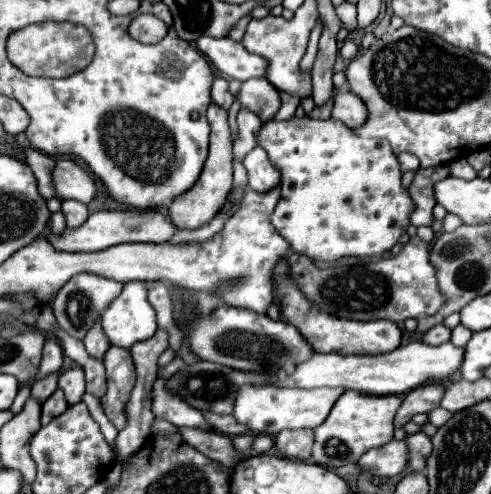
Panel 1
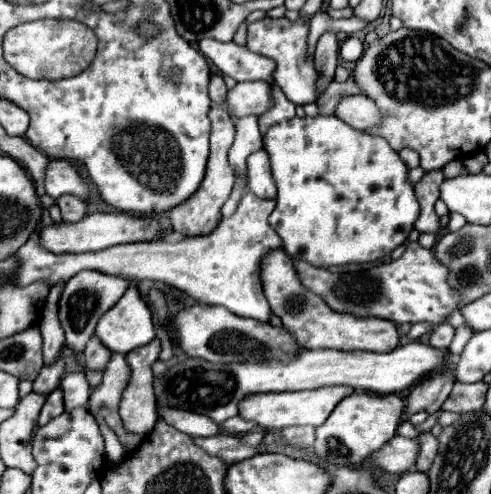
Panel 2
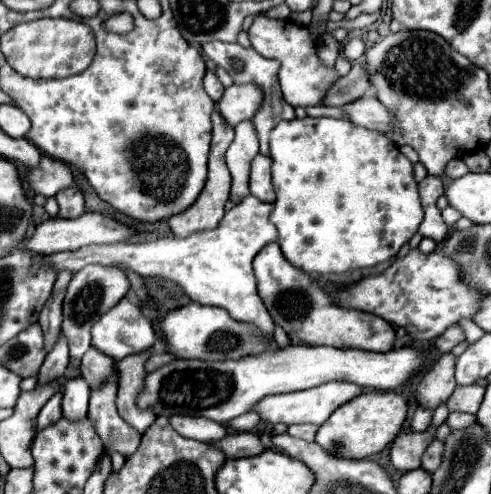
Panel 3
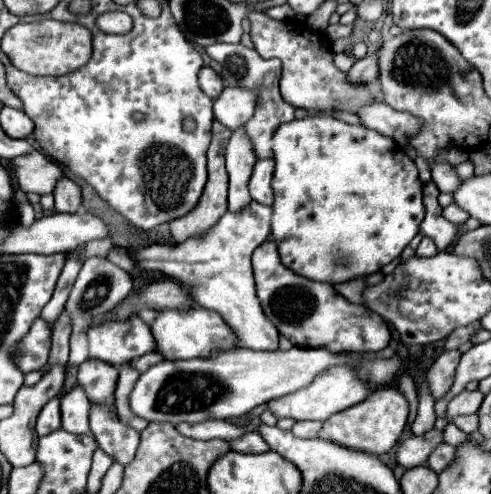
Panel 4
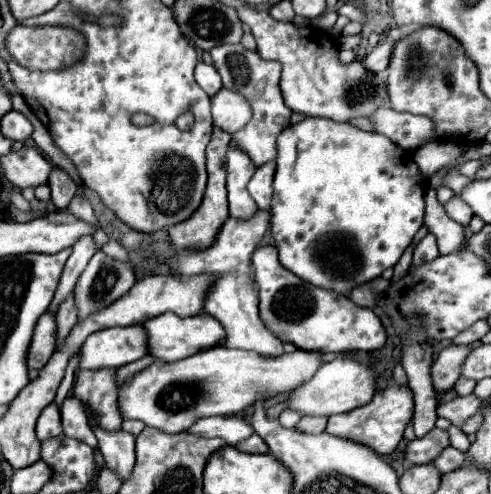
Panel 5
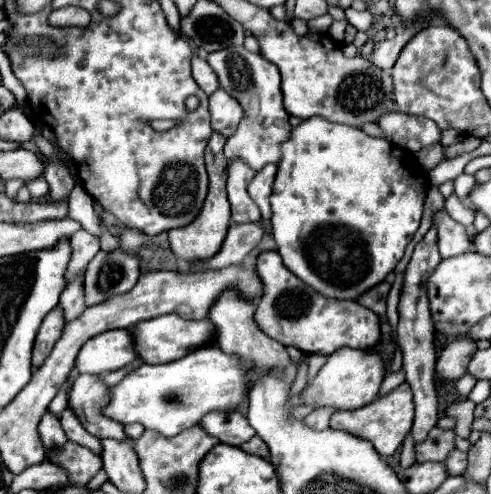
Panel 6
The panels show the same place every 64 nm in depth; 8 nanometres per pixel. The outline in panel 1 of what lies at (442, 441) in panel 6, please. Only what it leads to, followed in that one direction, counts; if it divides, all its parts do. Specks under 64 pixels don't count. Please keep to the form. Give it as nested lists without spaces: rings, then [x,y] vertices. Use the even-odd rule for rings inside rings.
[[[392,440],[380,448],[372,448],[364,452],[364,456],[356,462],[362,472],[372,476],[396,476],[406,470],[408,448],[404,440]]]

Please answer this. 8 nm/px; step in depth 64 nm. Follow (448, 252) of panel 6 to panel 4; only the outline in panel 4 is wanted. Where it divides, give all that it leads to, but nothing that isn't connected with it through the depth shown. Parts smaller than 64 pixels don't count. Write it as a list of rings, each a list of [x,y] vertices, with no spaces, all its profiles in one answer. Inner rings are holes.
[[[430,180],[430,182],[424,182],[422,184],[422,194],[424,194],[424,208],[426,208],[426,216],[420,224],[420,232],[428,238],[432,238],[438,246],[438,250],[448,250],[452,246],[452,242],[456,240],[456,234],[458,234],[458,226],[448,222],[444,216],[442,216],[442,208],[438,204],[438,186]]]

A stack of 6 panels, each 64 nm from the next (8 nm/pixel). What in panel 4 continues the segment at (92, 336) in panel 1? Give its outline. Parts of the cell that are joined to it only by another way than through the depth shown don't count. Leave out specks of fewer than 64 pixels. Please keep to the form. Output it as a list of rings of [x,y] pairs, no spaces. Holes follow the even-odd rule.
[[[86,358],[78,366],[78,384],[84,386],[90,402],[104,402],[114,408],[114,390],[118,380],[118,366],[102,364],[102,360]]]

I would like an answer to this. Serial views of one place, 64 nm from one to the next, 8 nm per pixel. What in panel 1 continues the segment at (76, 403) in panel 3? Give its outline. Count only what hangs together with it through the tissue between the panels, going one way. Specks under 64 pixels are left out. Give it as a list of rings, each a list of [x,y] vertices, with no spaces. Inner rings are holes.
[[[76,366],[76,368],[70,368],[70,370],[60,372],[58,386],[64,390],[66,400],[68,400],[70,406],[76,404],[76,402],[80,402],[84,390],[86,390],[86,384],[84,384],[84,370],[82,370],[80,366]]]

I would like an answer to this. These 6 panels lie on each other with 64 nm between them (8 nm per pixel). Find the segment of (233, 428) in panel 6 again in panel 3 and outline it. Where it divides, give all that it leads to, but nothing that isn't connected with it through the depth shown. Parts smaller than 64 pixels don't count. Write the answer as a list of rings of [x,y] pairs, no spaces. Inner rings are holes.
[[[170,416],[168,420],[178,434],[200,442],[220,440],[228,434],[228,428],[224,424],[212,424],[212,420],[200,420],[200,416]]]

